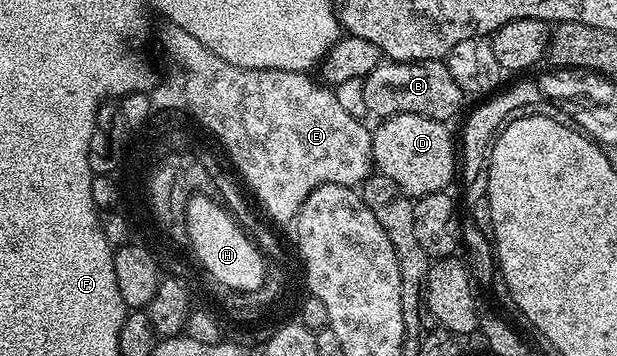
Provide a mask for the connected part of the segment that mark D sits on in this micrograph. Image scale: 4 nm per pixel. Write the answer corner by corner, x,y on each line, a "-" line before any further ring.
398,113
392,117
382,118
374,126
371,134
371,160
378,172
384,173
401,191
405,191
408,197
418,199
430,193
441,193
448,188
454,177
457,177
457,141
451,138
448,126
437,119
429,119
425,115
413,115
412,113

